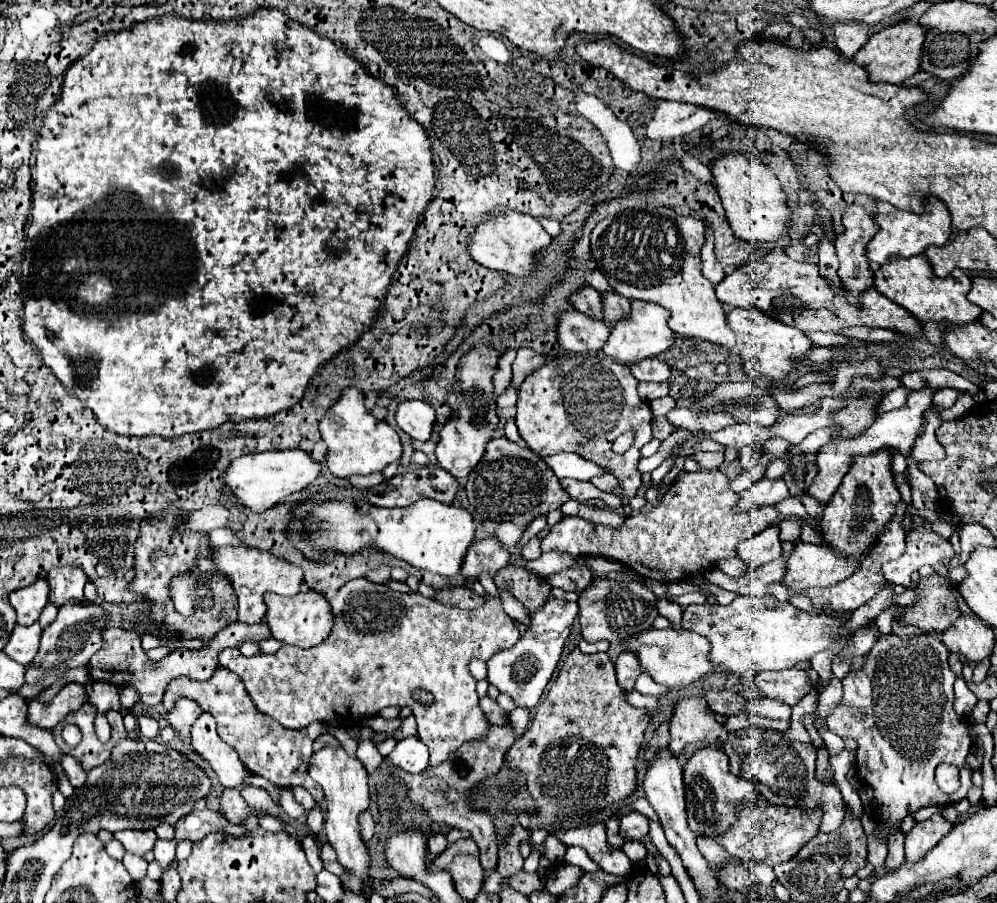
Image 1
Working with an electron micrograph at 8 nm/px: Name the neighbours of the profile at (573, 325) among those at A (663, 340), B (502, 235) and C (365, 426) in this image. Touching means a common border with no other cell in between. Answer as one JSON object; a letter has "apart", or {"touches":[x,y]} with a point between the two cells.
{"A":{"touches":[606,339]},"B":"apart","C":"apart"}

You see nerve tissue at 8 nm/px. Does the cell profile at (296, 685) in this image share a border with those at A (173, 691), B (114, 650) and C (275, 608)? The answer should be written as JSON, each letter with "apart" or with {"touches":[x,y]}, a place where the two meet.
{"A":{"touches":[285,725]},"B":{"touches":[221,652]},"C":{"touches":[322,640]}}

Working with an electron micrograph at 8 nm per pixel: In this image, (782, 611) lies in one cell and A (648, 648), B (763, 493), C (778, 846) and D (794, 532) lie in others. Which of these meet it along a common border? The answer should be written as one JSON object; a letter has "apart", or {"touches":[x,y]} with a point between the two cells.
{"A":{"touches":[710,646]},"B":"apart","C":"apart","D":"apart"}

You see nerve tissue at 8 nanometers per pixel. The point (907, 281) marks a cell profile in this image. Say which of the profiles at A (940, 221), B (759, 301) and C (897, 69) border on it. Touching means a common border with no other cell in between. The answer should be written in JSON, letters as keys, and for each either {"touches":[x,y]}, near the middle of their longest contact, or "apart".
{"A":{"touches":[902,257]},"B":{"touches":[897,304]},"C":"apart"}

